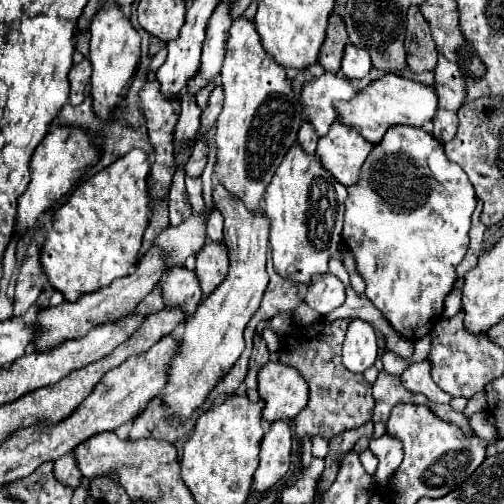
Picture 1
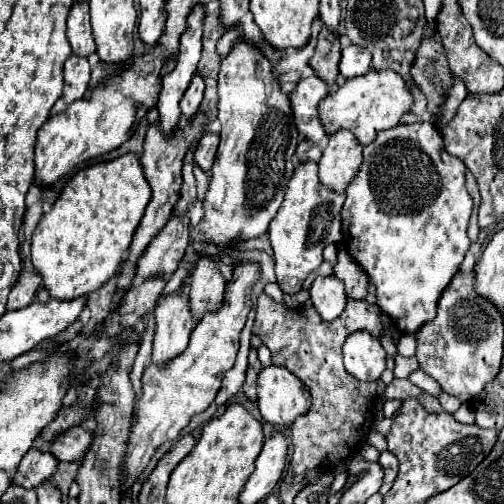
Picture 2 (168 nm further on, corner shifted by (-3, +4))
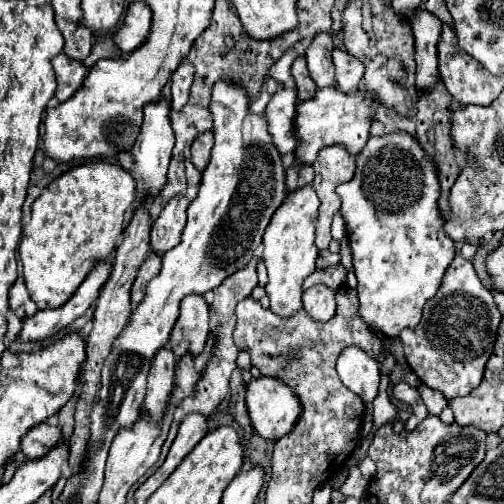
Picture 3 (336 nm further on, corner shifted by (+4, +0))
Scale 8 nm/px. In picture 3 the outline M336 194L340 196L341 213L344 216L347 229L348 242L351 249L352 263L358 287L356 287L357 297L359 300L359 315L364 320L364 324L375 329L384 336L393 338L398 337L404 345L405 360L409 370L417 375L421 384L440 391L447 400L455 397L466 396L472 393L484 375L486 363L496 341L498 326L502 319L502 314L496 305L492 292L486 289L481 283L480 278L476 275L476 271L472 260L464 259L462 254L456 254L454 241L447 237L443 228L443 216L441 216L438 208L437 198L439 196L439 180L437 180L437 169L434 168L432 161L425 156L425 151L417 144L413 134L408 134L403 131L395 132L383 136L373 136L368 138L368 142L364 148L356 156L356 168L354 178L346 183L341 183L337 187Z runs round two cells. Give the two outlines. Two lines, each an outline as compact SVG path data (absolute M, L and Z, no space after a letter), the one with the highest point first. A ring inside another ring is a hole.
M403 131L368 138L356 156L354 178L337 187L341 213L344 216L352 263L358 287L359 315L364 324L384 336L398 337L403 329L420 322L422 308L436 295L441 279L456 256L454 241L443 228L443 216L438 208L439 180L437 169L425 156L413 134Z
M462 254L454 256L454 260L444 272L444 278L441 279L436 295L422 308L418 325L403 329L399 335L404 345L403 351L409 370L417 375L421 384L440 391L447 400L466 396L480 385L486 363L494 350L498 326L502 319L492 292L484 287L474 270L472 260L464 259Z

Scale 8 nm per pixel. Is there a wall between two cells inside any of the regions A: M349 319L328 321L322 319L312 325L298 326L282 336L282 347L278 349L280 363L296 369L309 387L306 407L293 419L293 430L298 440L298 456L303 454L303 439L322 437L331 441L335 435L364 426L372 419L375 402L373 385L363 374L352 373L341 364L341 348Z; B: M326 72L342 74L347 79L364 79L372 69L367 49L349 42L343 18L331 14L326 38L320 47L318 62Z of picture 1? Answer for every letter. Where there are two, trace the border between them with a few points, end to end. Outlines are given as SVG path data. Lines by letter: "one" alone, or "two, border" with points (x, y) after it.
A: one
B: two, border (349, 42), (343, 48), (339, 68), (340, 73)

